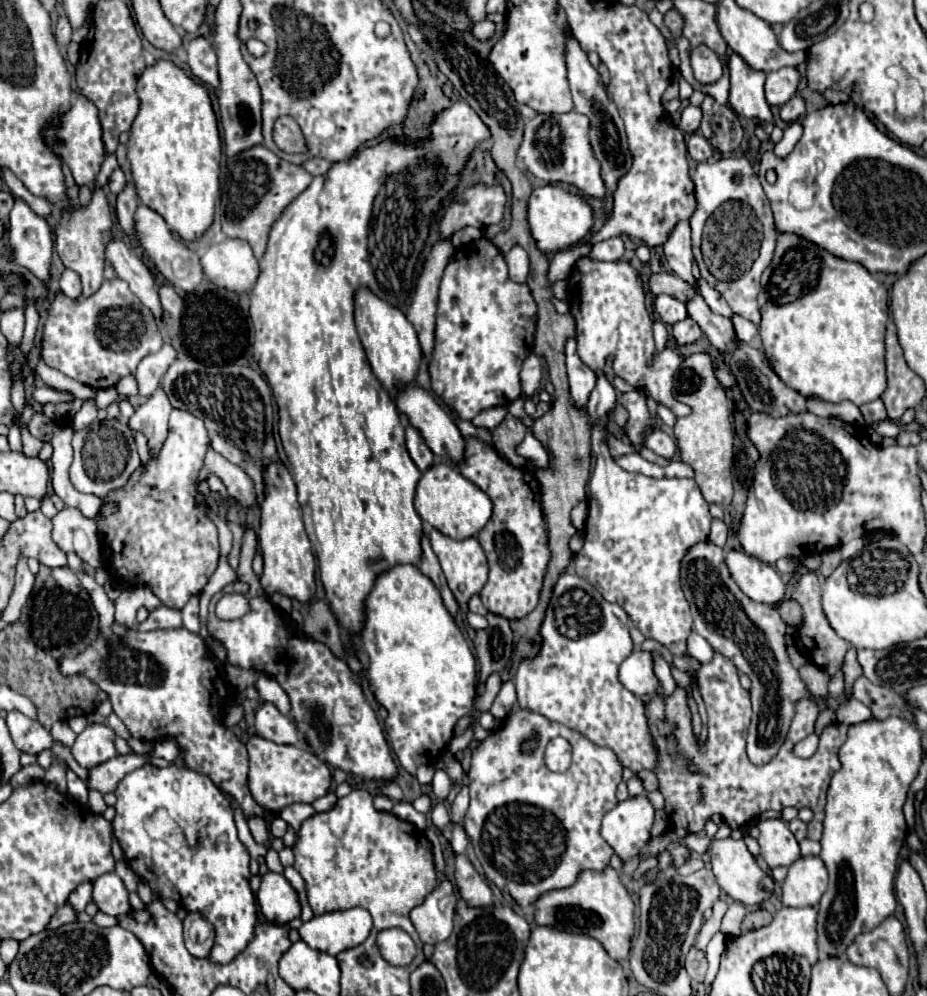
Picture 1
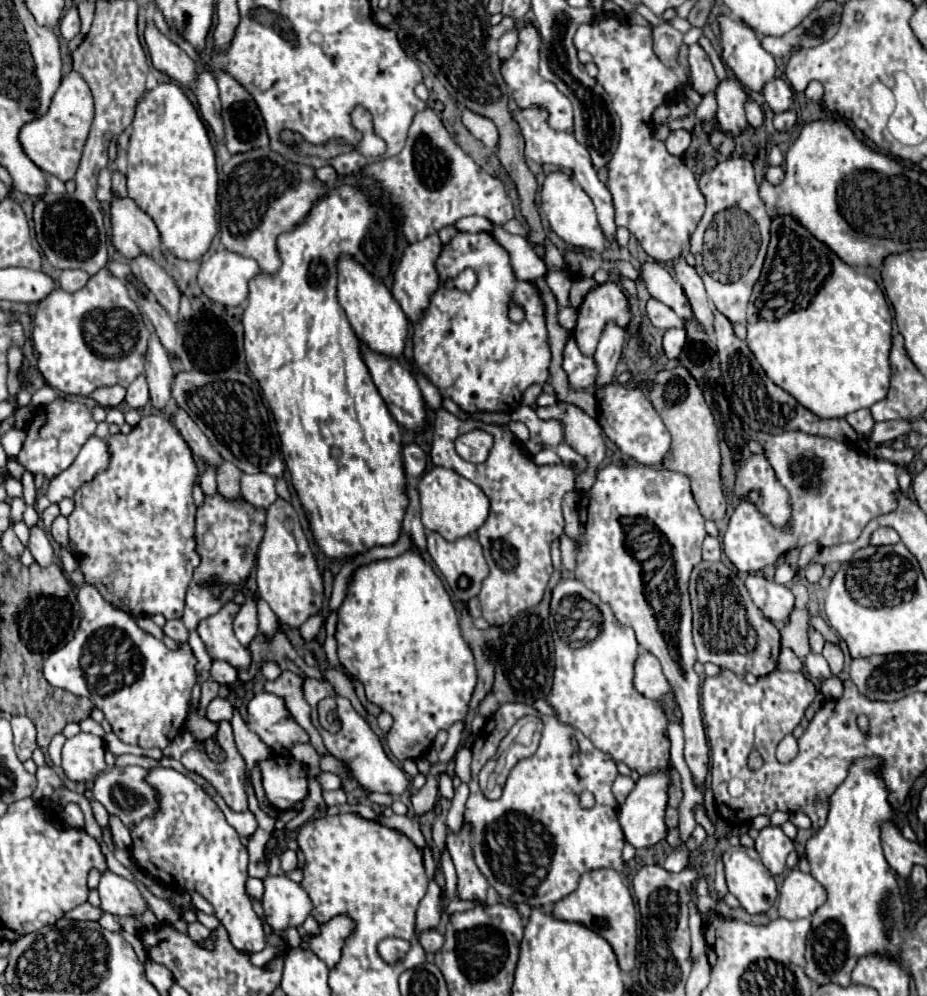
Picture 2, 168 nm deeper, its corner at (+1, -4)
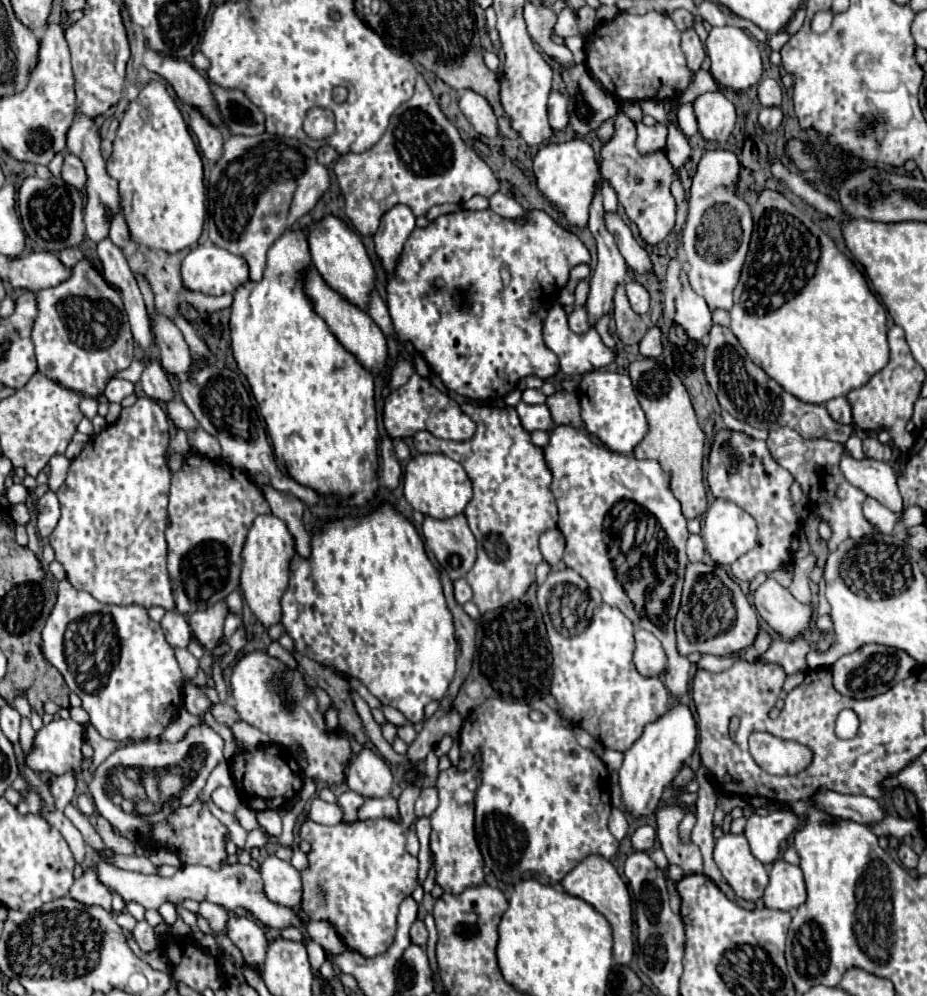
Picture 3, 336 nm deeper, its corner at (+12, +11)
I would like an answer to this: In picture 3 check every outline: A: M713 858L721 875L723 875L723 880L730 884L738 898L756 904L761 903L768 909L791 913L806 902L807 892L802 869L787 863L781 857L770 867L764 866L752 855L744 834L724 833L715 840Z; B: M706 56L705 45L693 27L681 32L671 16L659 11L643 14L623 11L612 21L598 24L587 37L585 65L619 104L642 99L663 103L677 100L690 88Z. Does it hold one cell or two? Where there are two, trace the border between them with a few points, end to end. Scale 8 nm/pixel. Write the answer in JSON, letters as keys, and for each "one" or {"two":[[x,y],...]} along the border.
{"A":{"two":[[768,867],[768,881],[760,897],[760,902]]},"B":{"two":[[681,32],[681,51],[685,57],[686,64],[695,71]]}}

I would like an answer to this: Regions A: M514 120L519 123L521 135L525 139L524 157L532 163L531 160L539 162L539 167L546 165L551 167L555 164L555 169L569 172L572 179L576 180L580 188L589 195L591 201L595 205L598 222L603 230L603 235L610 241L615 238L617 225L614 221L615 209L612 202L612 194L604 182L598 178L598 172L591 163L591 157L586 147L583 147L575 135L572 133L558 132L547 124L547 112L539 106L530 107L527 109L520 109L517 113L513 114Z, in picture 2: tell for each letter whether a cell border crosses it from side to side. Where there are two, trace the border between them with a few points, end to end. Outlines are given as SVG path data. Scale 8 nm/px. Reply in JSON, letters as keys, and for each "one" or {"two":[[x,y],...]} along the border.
{"A":"one"}

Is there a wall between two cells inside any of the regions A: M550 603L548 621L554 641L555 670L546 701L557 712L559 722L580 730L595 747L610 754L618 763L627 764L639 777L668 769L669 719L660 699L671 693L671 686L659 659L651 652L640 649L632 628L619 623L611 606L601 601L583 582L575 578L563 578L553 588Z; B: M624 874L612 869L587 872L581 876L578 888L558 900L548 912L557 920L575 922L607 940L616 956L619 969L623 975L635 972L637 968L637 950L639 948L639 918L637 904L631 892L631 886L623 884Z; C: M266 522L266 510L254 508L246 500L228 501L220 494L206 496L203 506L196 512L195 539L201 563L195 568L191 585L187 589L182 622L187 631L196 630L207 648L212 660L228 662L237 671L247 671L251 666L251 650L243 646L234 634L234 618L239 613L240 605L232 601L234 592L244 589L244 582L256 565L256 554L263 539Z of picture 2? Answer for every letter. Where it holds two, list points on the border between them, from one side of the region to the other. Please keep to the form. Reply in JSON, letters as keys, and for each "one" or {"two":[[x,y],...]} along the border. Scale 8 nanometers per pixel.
{"A":{"two":[[641,650],[633,664],[632,685],[647,698],[659,701]]},"B":"one","C":{"two":[[231,601],[227,601],[214,613],[205,617],[197,625],[196,629]]}}

